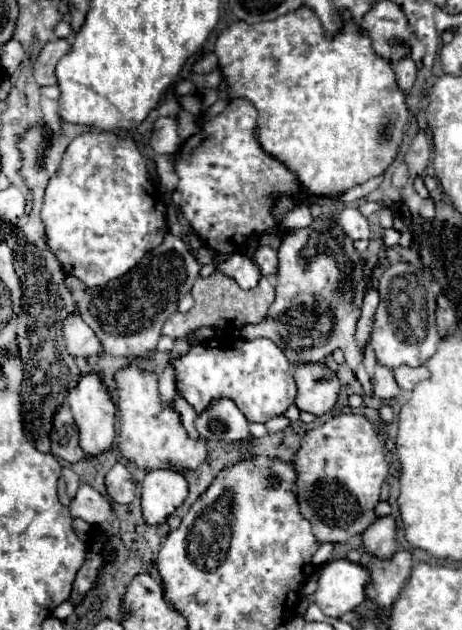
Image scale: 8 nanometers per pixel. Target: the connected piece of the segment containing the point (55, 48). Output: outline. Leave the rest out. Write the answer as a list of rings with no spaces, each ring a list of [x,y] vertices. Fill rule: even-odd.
[[[55,39],[43,47],[43,51],[35,61],[35,79],[39,85],[57,85],[55,65],[69,51],[71,51],[71,43],[67,39]]]

